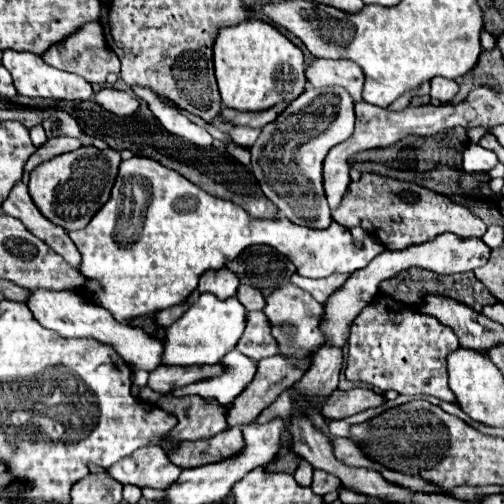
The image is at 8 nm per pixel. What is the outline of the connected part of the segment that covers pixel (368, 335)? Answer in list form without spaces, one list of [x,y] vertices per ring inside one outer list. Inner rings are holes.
[[[378,294],[354,320],[346,378],[352,382],[368,382],[380,390],[398,390],[400,394],[436,396],[440,400],[454,402],[454,394],[448,388],[446,356],[458,348],[456,334],[434,316],[412,310],[390,296]]]

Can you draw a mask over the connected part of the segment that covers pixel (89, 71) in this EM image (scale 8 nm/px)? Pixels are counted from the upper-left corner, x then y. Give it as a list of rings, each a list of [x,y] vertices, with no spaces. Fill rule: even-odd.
[[[96,22],[84,24],[84,28],[78,28],[72,36],[68,36],[68,40],[62,40],[60,44],[54,44],[52,48],[48,48],[48,52],[42,54],[42,60],[58,70],[78,74],[86,78],[90,84],[104,84],[108,74],[120,74],[120,60],[108,48],[104,34],[102,34],[102,26]]]

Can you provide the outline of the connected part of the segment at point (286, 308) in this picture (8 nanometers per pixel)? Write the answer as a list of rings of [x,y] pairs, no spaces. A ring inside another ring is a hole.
[[[290,282],[272,290],[272,294],[266,298],[264,314],[272,322],[272,334],[280,344],[280,352],[286,356],[302,358],[324,342],[324,336],[318,330],[318,322],[322,316],[322,304],[318,304],[308,292],[304,292],[302,288],[296,288]]]

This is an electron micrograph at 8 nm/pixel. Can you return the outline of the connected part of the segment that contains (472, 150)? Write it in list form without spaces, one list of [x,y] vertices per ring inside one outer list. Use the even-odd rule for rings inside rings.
[[[470,144],[464,150],[464,162],[462,168],[468,172],[488,172],[496,166],[496,154],[478,146],[478,144]]]

